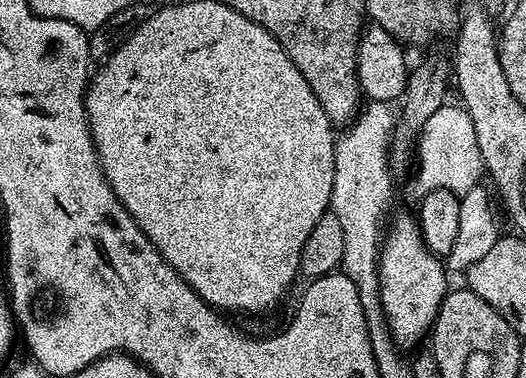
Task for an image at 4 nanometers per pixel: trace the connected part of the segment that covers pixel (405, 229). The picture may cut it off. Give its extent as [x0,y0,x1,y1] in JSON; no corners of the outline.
[380,215,450,349]

